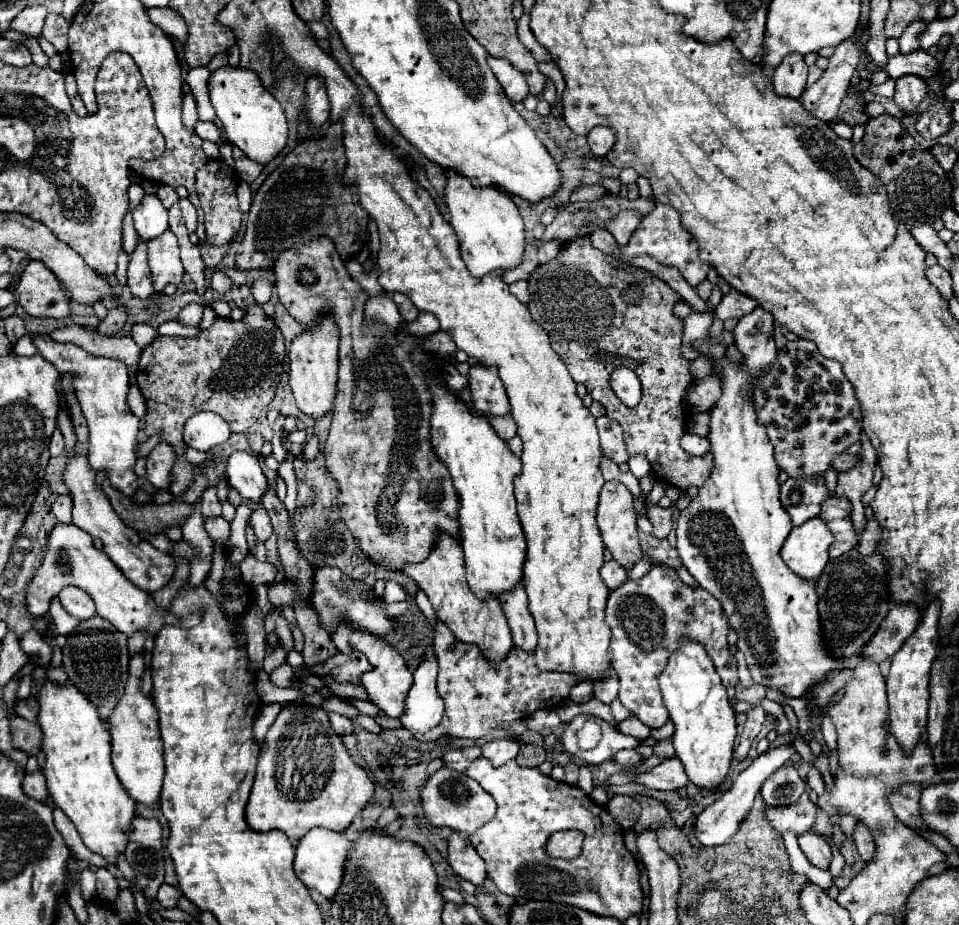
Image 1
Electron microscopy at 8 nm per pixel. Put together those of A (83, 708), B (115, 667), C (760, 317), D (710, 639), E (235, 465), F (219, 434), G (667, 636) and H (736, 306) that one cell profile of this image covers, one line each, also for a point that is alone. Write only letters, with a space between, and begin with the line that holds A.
A
B
C
D G
E
F
H

